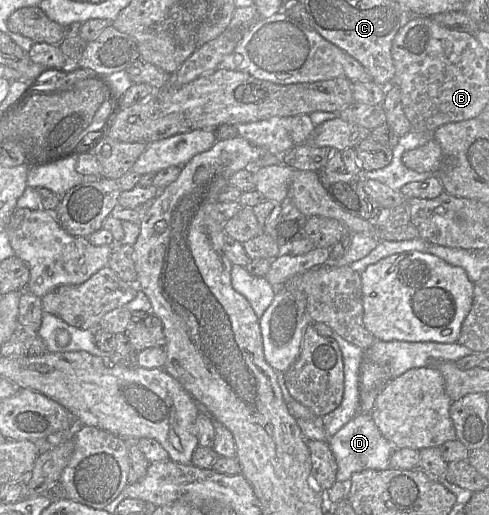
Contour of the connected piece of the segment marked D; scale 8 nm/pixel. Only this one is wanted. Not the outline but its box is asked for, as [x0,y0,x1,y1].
[327,413,395,482]

